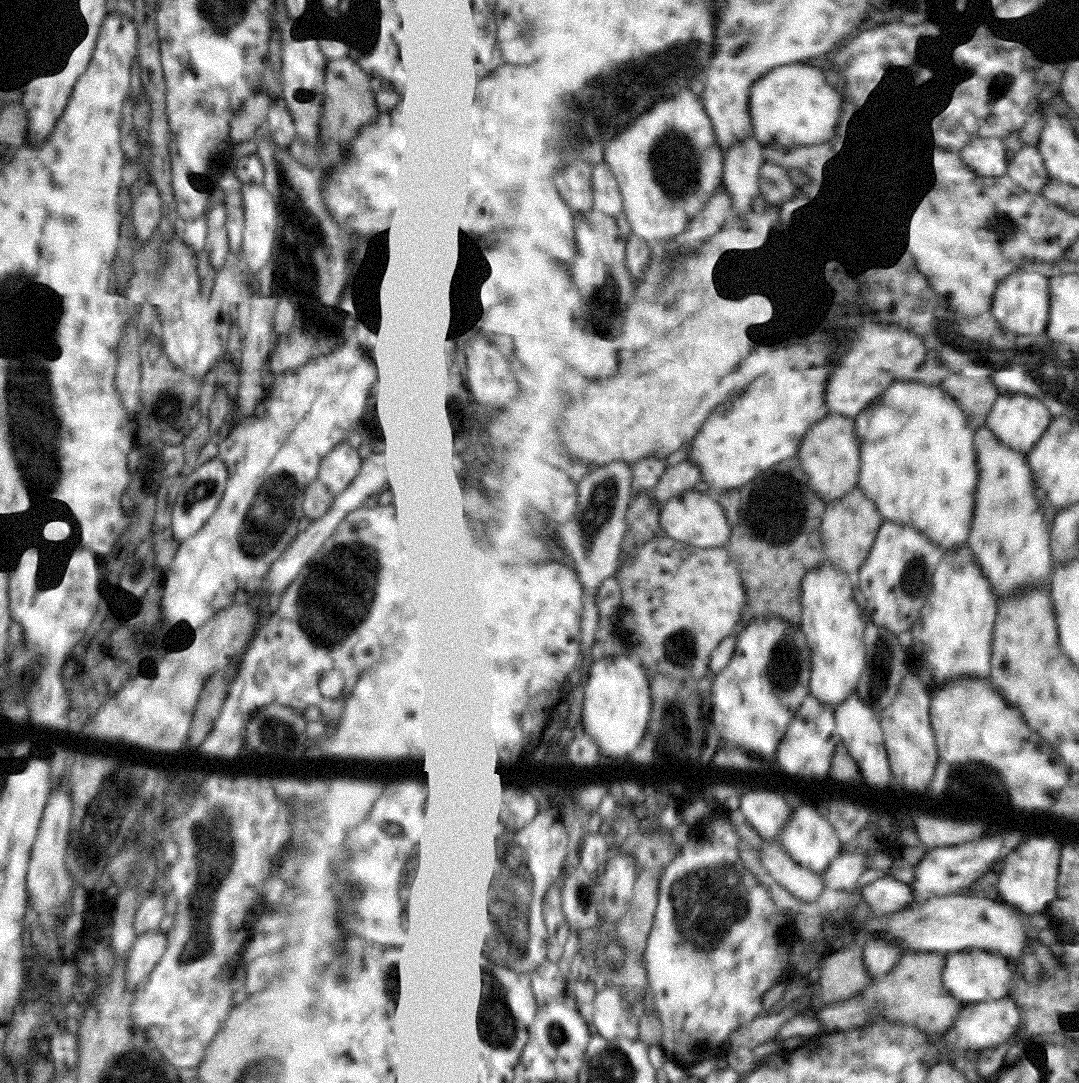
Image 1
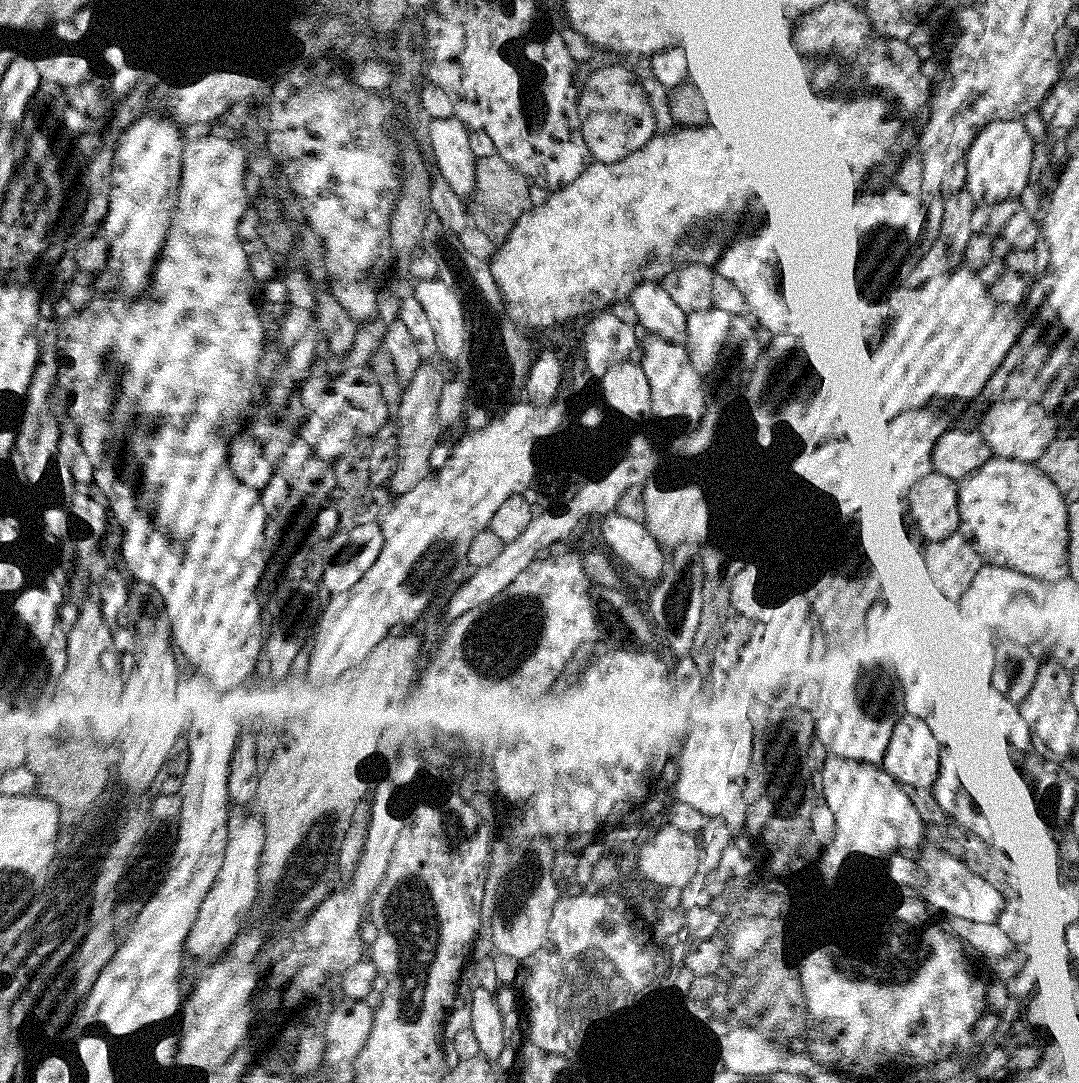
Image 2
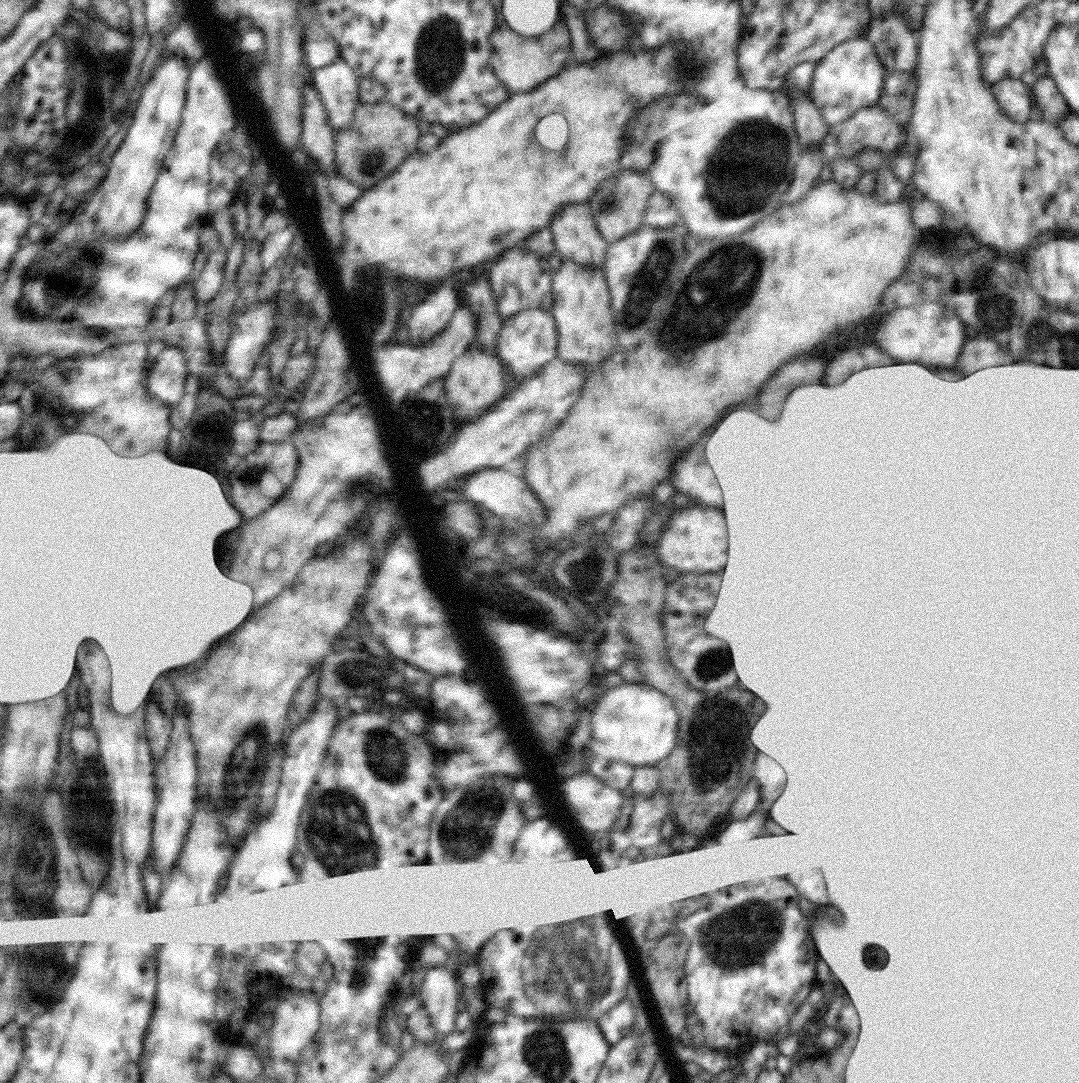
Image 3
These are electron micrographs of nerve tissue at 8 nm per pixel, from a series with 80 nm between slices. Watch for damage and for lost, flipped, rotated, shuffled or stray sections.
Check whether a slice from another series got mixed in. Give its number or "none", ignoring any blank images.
none

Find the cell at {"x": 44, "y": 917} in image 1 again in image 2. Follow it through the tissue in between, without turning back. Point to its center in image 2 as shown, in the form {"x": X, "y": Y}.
{"x": 226, "y": 907}

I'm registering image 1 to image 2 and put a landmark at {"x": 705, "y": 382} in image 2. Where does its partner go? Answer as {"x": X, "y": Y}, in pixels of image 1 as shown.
{"x": 585, "y": 303}

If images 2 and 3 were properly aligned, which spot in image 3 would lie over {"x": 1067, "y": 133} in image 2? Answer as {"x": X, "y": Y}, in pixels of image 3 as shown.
{"x": 924, "y": 38}

